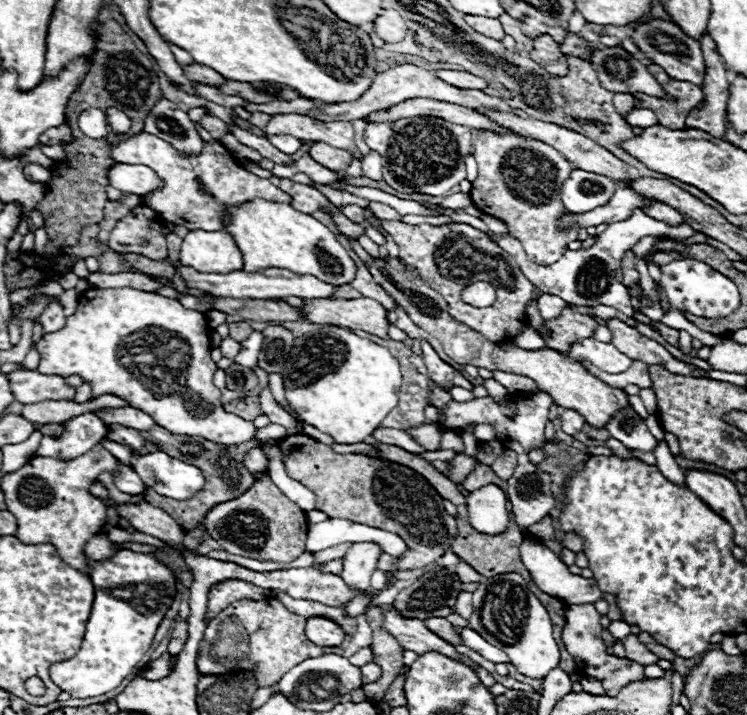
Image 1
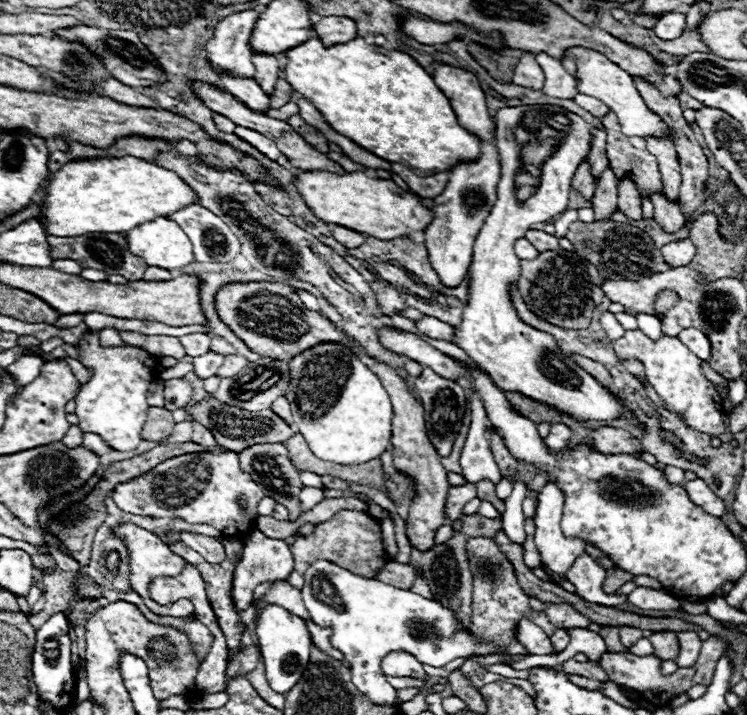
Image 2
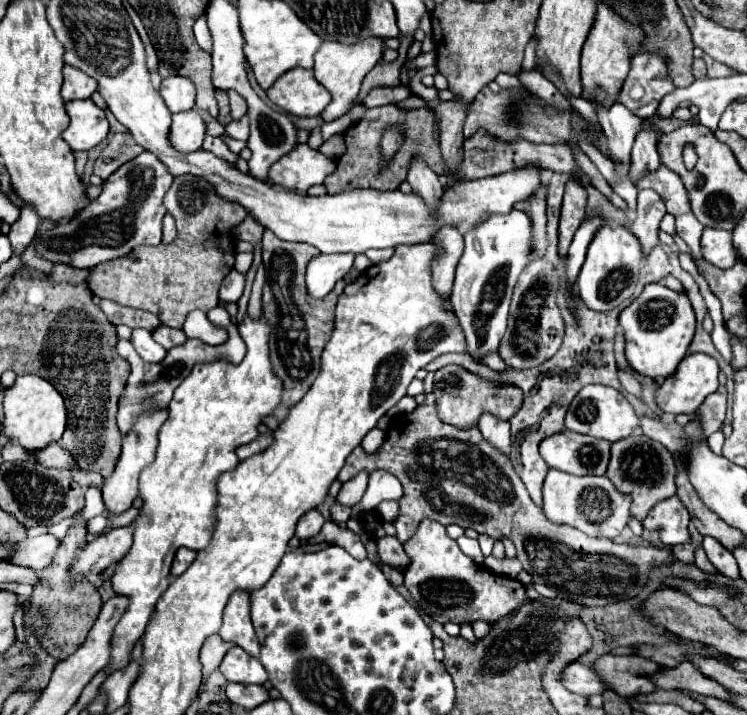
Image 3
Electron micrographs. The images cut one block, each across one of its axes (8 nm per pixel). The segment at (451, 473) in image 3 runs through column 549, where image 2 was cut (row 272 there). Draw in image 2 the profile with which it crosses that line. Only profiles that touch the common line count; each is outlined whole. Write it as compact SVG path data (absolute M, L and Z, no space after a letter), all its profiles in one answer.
M566 250L542 252L534 260L520 260L520 264L522 264L522 278L518 278L516 290L524 298L530 312L560 328L578 330L590 326L596 308L596 304L590 298L592 280L586 272L584 260L576 252Z

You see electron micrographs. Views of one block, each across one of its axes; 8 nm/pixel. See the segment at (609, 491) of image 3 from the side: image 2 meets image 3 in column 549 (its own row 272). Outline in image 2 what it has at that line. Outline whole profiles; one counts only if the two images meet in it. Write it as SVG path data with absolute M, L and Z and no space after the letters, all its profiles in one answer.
M530 106L500 108L494 120L502 172L496 184L496 202L474 244L470 300L462 324L456 328L454 342L506 392L524 394L574 420L610 422L624 418L630 426L644 428L636 420L634 410L574 364L550 334L524 324L516 316L508 294L508 284L516 284L520 276L520 258L514 254L514 242L524 236L530 224L546 222L566 210L572 176L590 152L590 124L564 108Z

